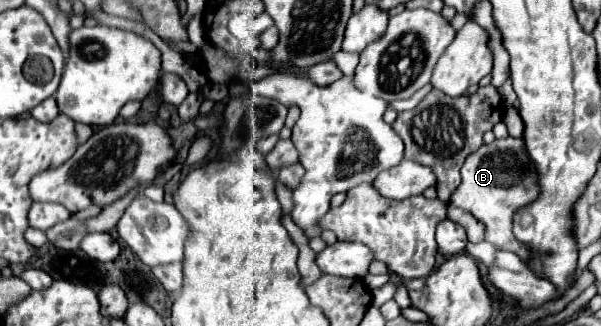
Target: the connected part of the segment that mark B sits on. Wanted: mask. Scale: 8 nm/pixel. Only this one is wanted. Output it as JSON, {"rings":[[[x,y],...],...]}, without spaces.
{"rings":[[[503,138],[495,140],[493,144],[483,144],[477,152],[473,152],[463,168],[461,168],[461,184],[453,192],[453,198],[449,200],[451,206],[463,208],[471,212],[477,220],[481,220],[487,226],[485,240],[493,242],[499,250],[509,250],[521,256],[523,260],[531,256],[531,248],[523,242],[519,242],[513,236],[513,216],[521,206],[531,204],[541,188],[539,188],[539,174],[535,170],[535,164],[531,156],[527,154],[525,140],[521,138]]]}

